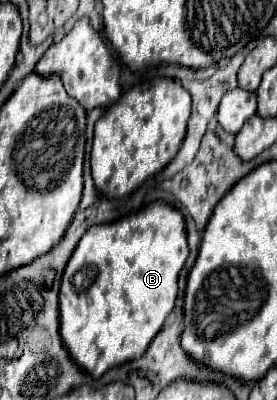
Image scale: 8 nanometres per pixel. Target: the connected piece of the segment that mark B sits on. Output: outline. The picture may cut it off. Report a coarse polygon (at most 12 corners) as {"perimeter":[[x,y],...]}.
{"perimeter":[[165,201],[91,227],[61,337],[99,379],[177,299],[185,219]]}

